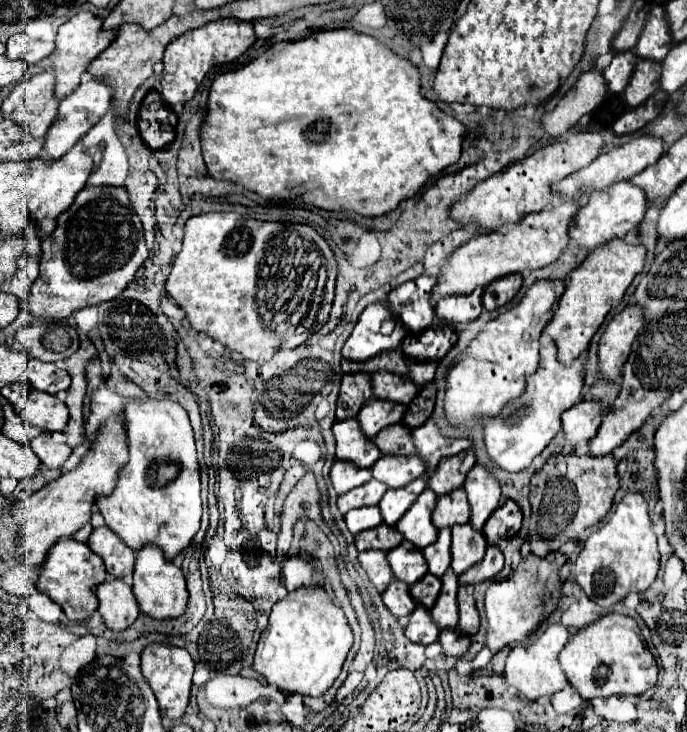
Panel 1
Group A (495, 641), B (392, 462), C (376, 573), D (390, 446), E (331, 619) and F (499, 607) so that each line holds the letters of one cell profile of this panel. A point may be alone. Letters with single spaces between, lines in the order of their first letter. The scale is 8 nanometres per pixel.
A F
B
C
D
E

